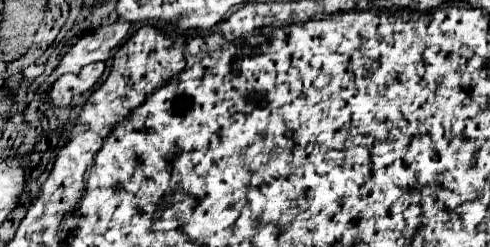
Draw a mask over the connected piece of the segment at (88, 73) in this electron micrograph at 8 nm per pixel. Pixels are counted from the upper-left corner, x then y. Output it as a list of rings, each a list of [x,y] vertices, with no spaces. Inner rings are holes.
[[[104,62],[84,66],[78,76],[64,74],[54,84],[54,88],[52,88],[50,96],[48,96],[48,102],[54,104],[54,106],[70,106],[72,98],[76,94],[84,94],[86,90],[90,90],[100,80],[102,72],[104,72]]]

